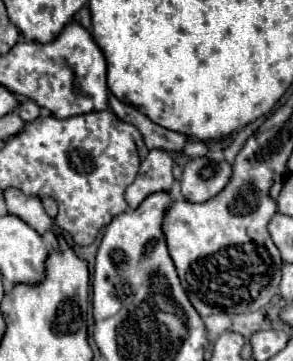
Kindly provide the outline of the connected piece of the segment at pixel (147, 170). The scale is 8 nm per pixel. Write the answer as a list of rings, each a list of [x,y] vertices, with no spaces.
[[[163,149],[149,151],[149,155],[141,163],[137,179],[125,189],[125,201],[129,209],[137,209],[141,201],[155,191],[169,191],[171,185],[175,183],[171,169],[173,161],[167,151]]]

